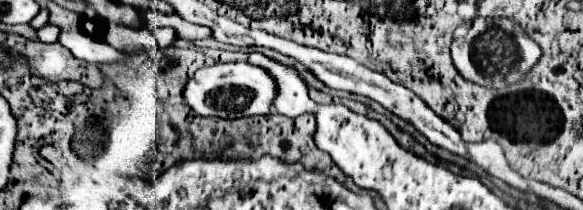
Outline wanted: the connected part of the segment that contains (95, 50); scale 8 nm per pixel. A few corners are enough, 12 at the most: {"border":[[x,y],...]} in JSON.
{"border":[[61,30],[59,42],[89,64],[127,62],[129,54],[87,34]]}

